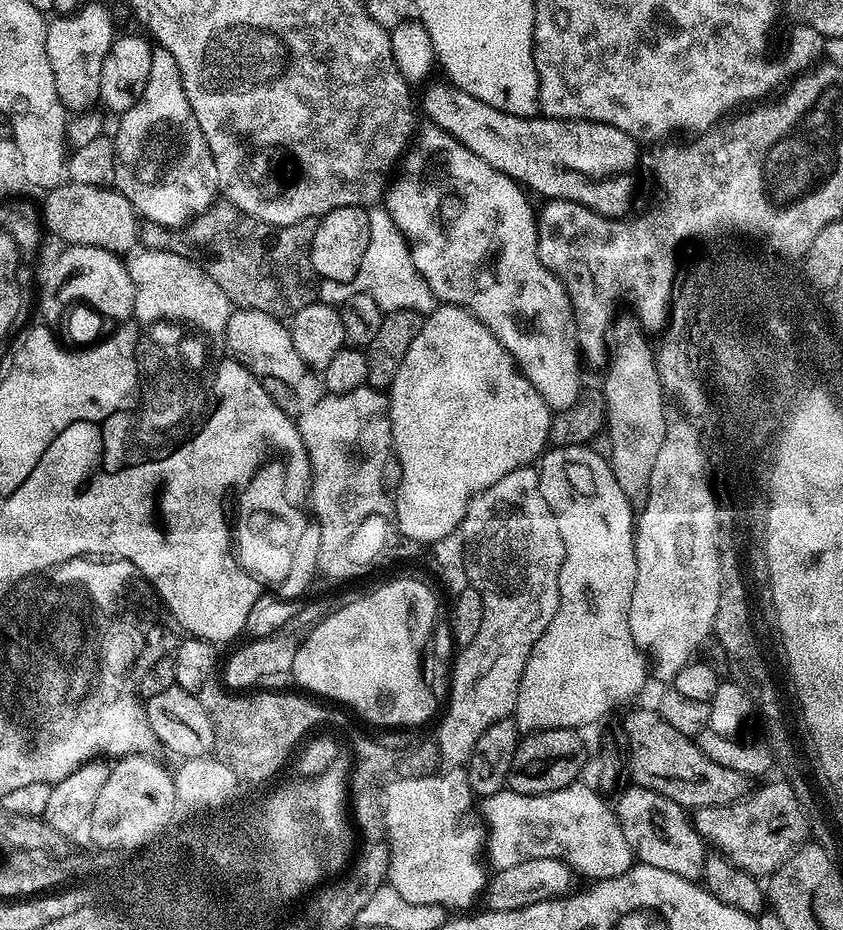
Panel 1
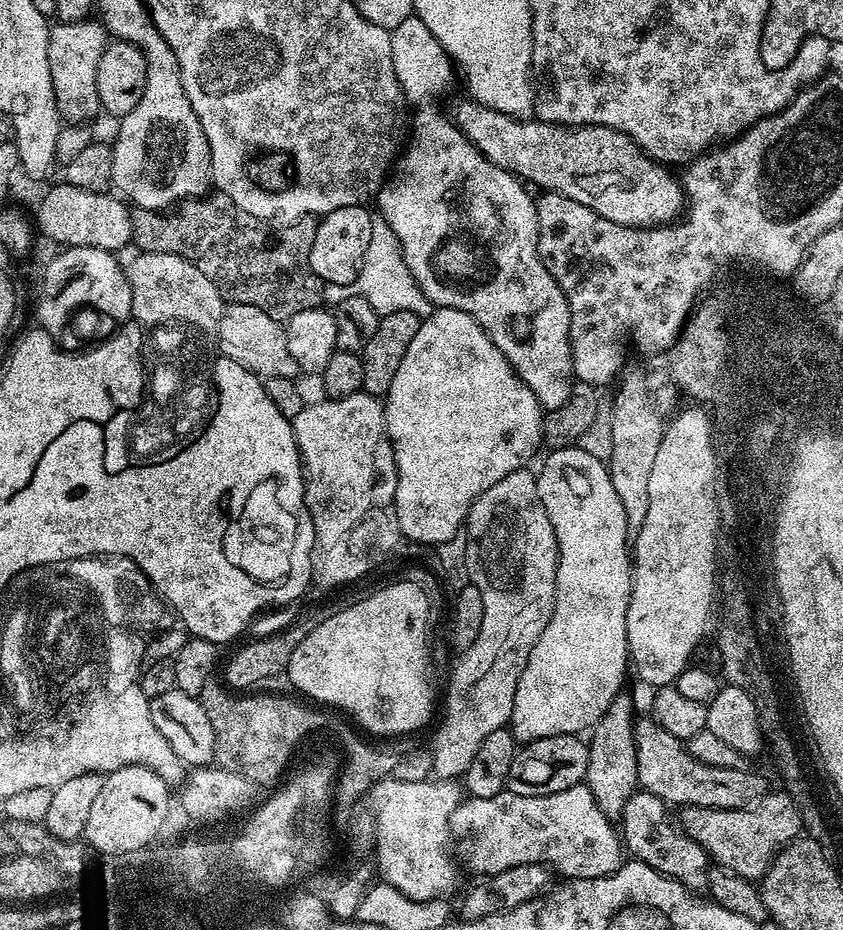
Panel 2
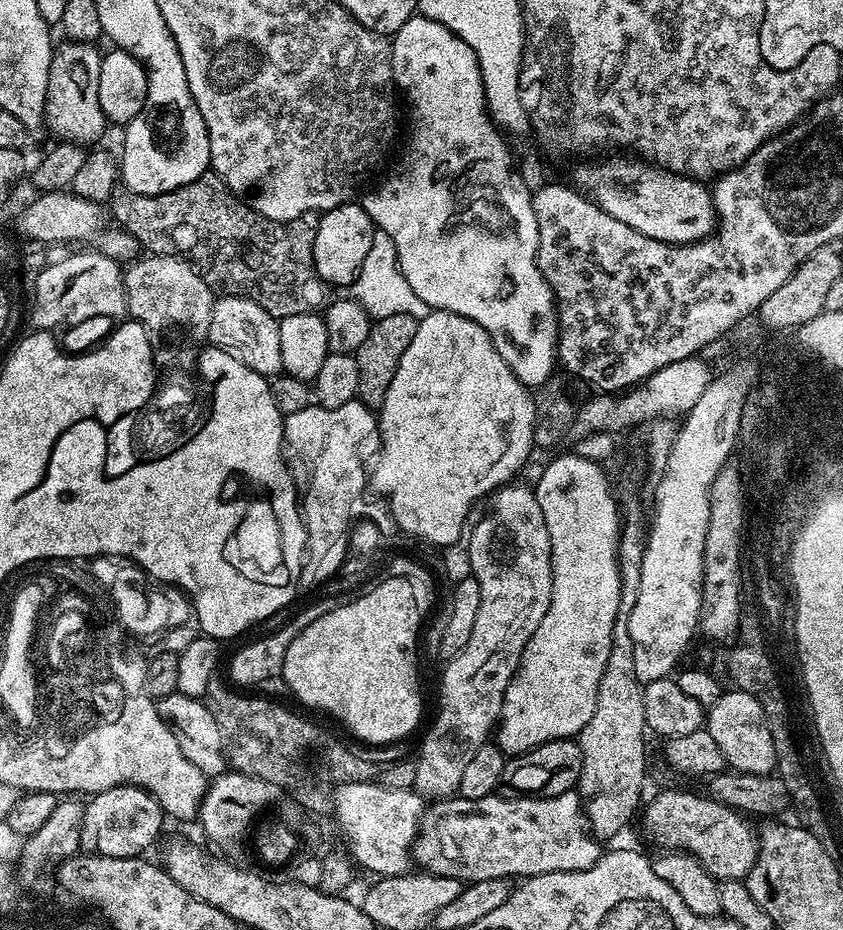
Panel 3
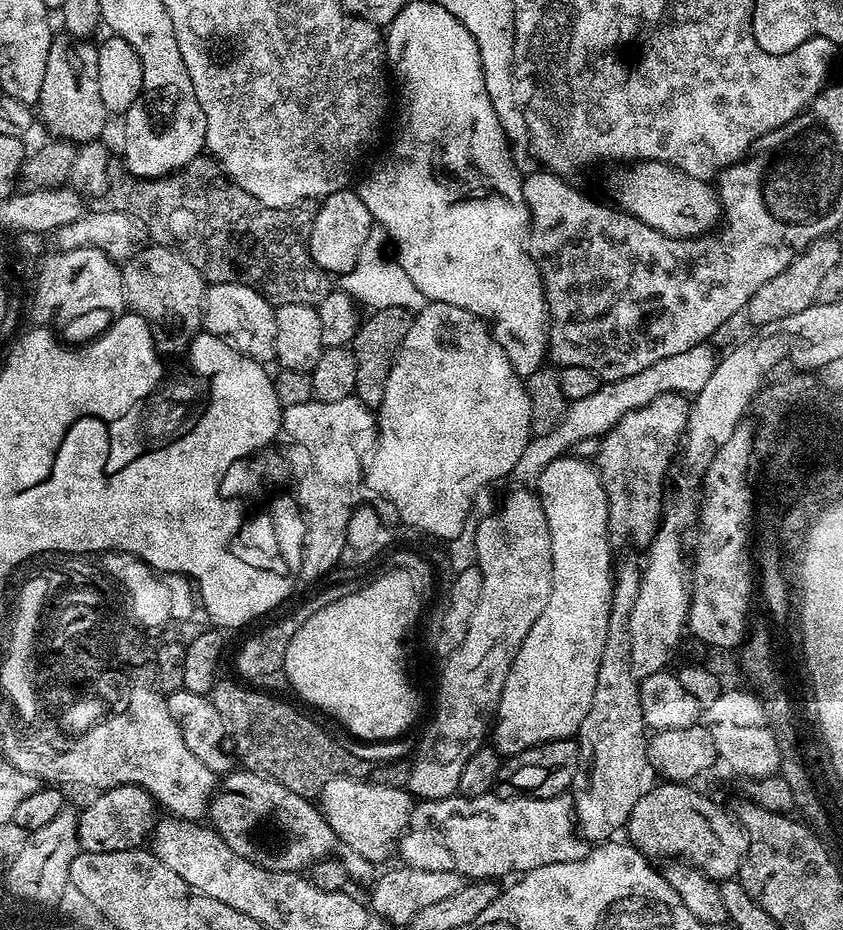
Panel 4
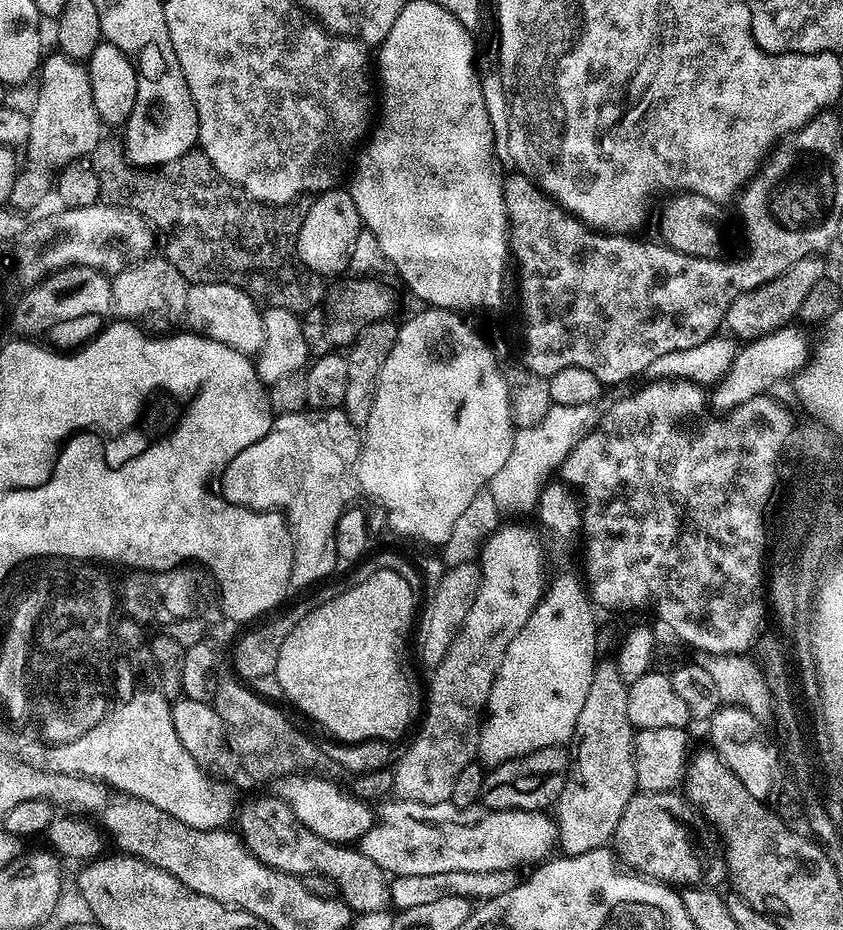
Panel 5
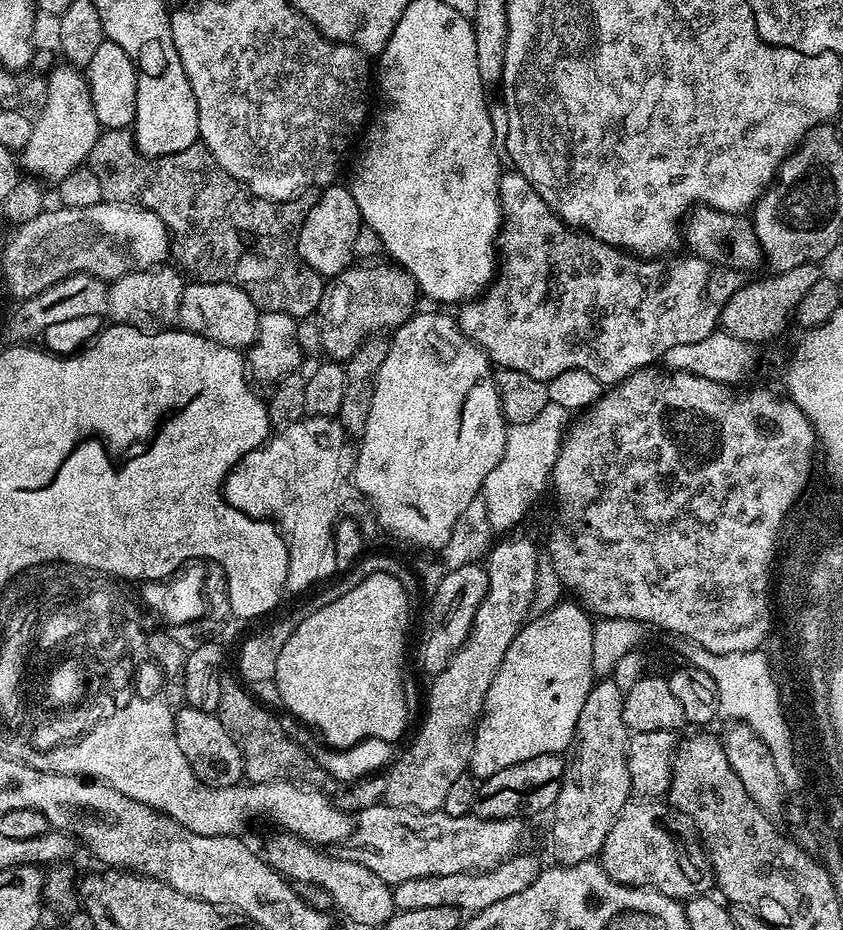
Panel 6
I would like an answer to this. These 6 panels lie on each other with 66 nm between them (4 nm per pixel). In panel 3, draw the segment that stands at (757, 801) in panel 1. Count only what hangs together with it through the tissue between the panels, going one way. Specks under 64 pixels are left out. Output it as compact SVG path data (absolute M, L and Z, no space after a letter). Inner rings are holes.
M668 788L650 800L642 808L644 832L654 843L661 844L661 849L690 852L719 881L747 877L756 861L758 832L735 808L728 808L707 794L698 796L680 788Z

